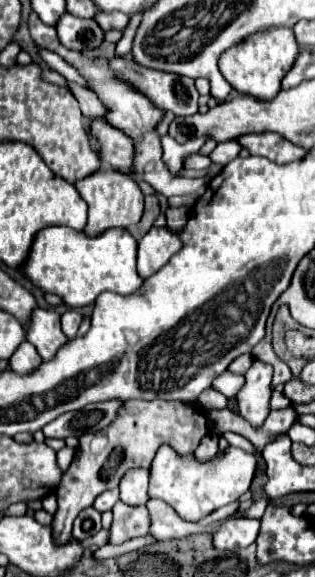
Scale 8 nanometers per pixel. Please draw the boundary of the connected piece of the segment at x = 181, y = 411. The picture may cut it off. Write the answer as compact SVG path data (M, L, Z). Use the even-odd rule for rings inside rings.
M127 400L121 404L117 418L103 430L99 432L87 432L79 438L79 450L71 462L71 466L67 468L67 472L63 474L61 486L57 490L57 502L59 502L59 510L53 516L53 540L55 544L67 544L71 540L71 528L73 528L73 520L77 518L77 514L89 506L93 506L95 498L111 488L119 486L119 480L123 478L123 474L131 468L151 468L151 462L155 458L155 452L159 450L159 446L169 444L179 456L187 456L195 452L195 426L197 426L197 446L201 442L201 438L209 432L207 428L207 420L203 416L201 408L191 408L185 402L165 402L165 400ZM115 448L121 448L125 452L123 462L109 474L101 474L105 462L109 460L111 452Z

